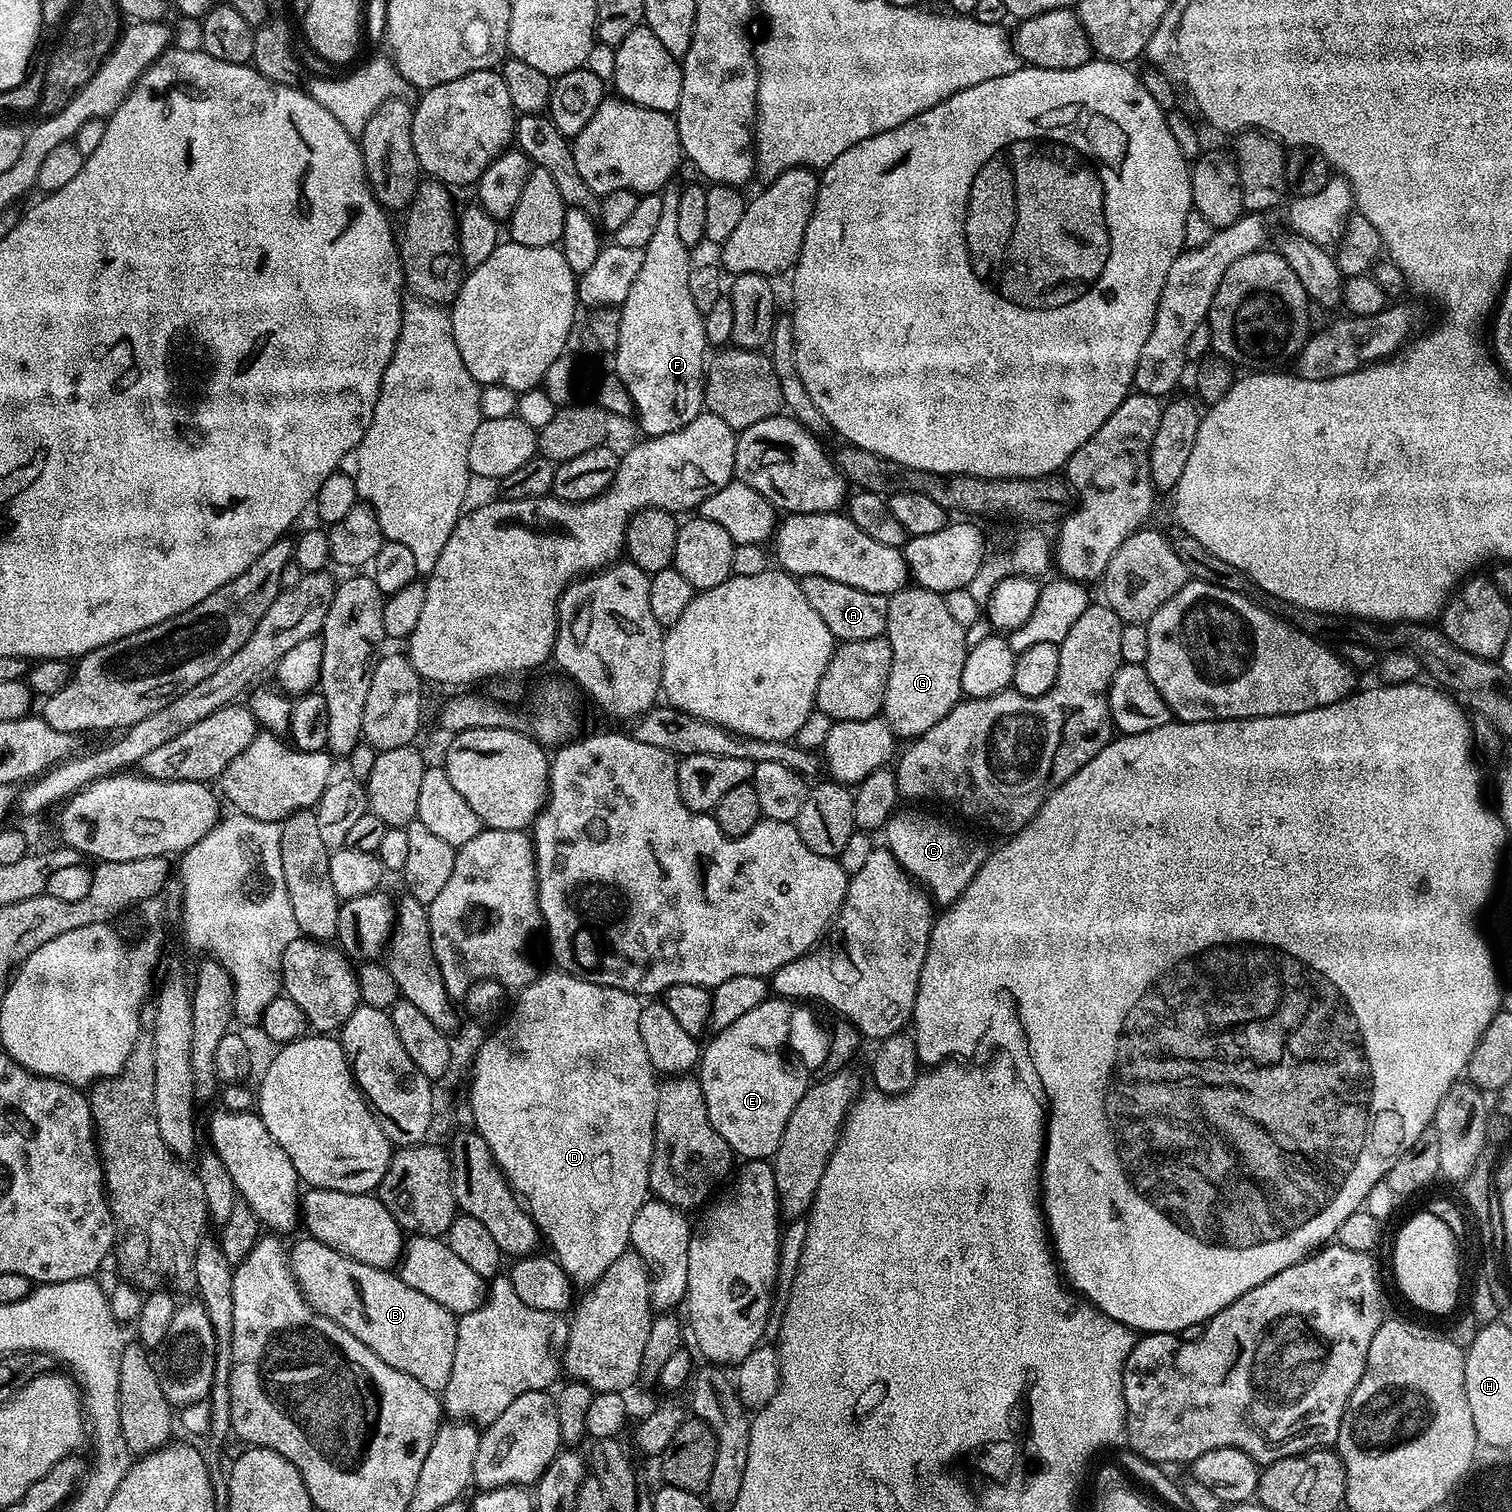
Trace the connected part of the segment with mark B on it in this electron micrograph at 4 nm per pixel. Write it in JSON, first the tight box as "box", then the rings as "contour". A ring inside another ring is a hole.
{"box":[286,1238,457,1394],"contour":[[[303,1238],[297,1242],[286,1256],[286,1267],[298,1289],[300,1296],[319,1316],[330,1318],[342,1330],[354,1334],[362,1346],[374,1350],[386,1366],[394,1366],[394,1370],[402,1370],[402,1374],[410,1374],[414,1382],[426,1386],[426,1390],[443,1394],[446,1382],[450,1382],[450,1370],[454,1370],[454,1346],[456,1345],[457,1317],[446,1306],[438,1306],[434,1298],[426,1298],[414,1290],[414,1286],[406,1286],[402,1278],[386,1268],[366,1266],[330,1246],[311,1238]]]}

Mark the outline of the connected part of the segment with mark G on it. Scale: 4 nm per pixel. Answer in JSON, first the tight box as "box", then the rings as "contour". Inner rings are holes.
{"box":[882,586,970,741],"contour":[[[905,586],[888,597],[888,630],[886,639],[892,651],[892,665],[890,678],[886,682],[882,719],[888,723],[893,737],[911,741],[917,736],[926,734],[930,726],[942,722],[946,714],[959,704],[962,699],[962,666],[966,662],[966,654],[970,647],[966,629],[958,626],[958,622],[948,612],[946,602],[941,593],[921,588],[919,586]]]}

